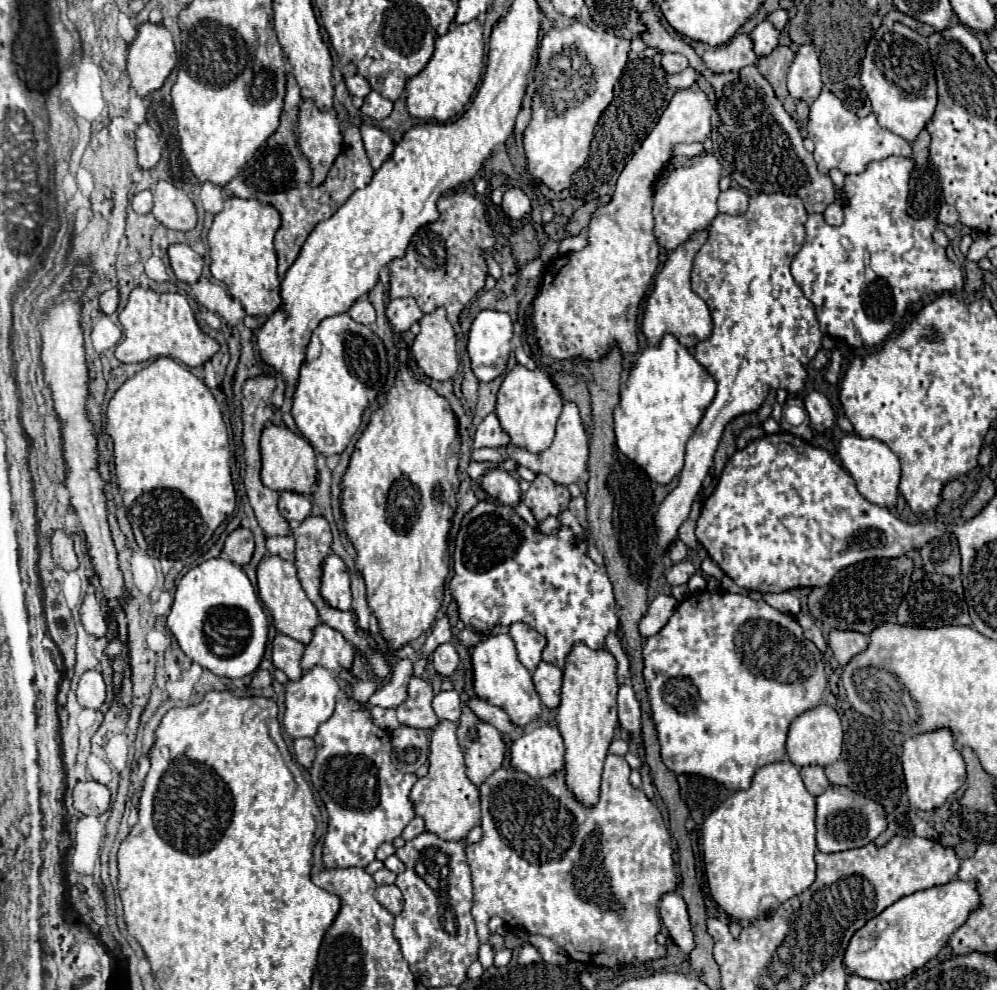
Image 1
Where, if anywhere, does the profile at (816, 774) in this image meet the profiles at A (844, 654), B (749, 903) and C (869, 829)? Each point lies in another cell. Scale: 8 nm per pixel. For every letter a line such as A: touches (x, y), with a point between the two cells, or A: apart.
A: apart
B: touches (804, 784)
C: touches (823, 789)

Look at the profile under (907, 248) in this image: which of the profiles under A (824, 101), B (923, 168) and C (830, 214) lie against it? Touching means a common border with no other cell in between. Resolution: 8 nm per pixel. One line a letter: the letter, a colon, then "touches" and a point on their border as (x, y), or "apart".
A: touches (876, 161)
B: touches (909, 192)
C: touches (831, 224)

